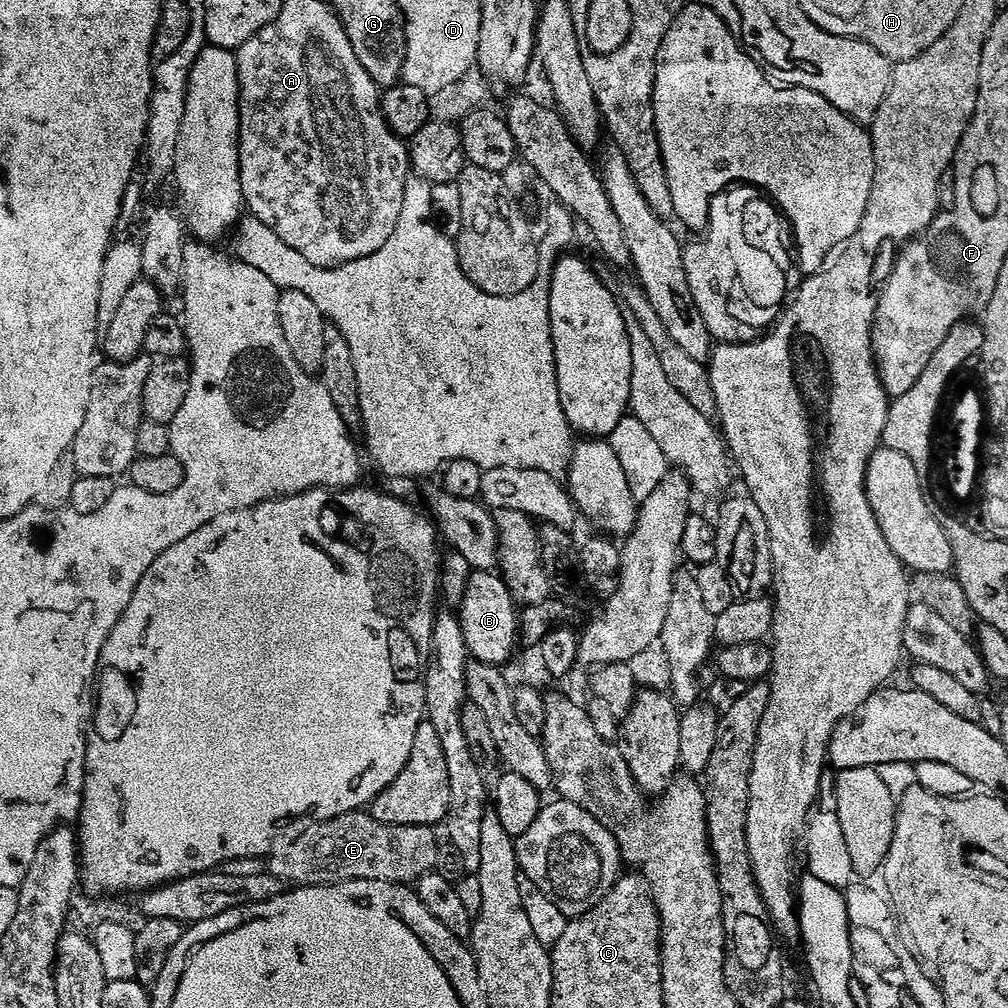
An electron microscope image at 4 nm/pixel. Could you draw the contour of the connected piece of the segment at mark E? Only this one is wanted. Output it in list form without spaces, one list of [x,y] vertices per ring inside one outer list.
[[[361,810],[358,812],[347,812],[345,816],[339,816],[333,820],[327,820],[321,824],[316,824],[310,830],[306,830],[306,834],[302,834],[292,844],[287,844],[286,847],[281,848],[279,852],[275,853],[270,860],[271,875],[279,877],[285,882],[295,882],[300,886],[307,886],[310,884],[337,884],[338,882],[346,882],[347,880],[385,880],[391,884],[406,884],[411,885],[413,882],[419,881],[421,876],[428,874],[437,867],[436,863],[441,863],[441,849],[442,842],[436,837],[437,829],[432,826],[402,826],[387,824],[386,822],[378,821],[372,816],[371,811]]]

